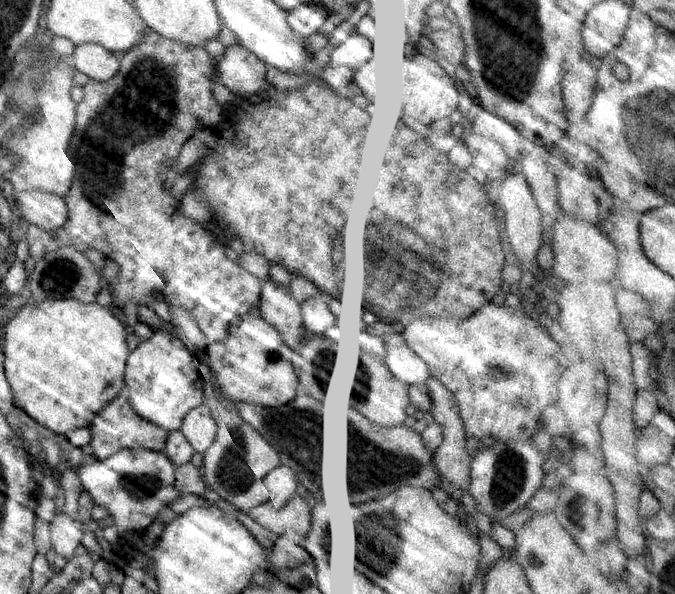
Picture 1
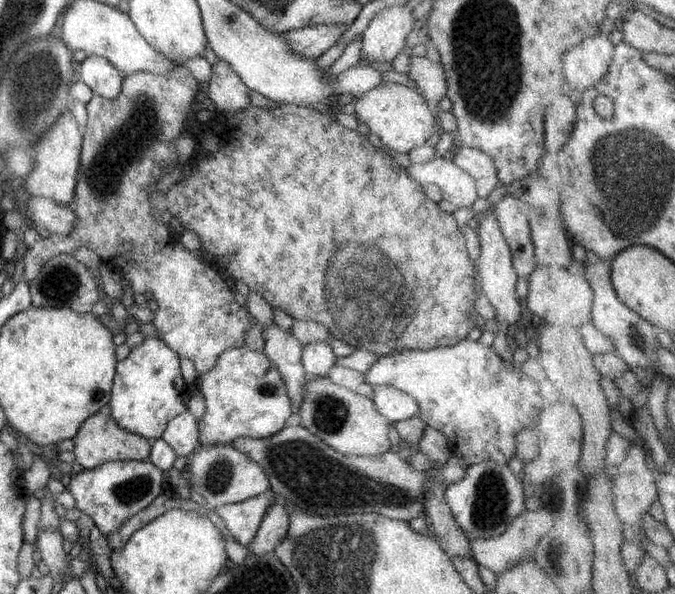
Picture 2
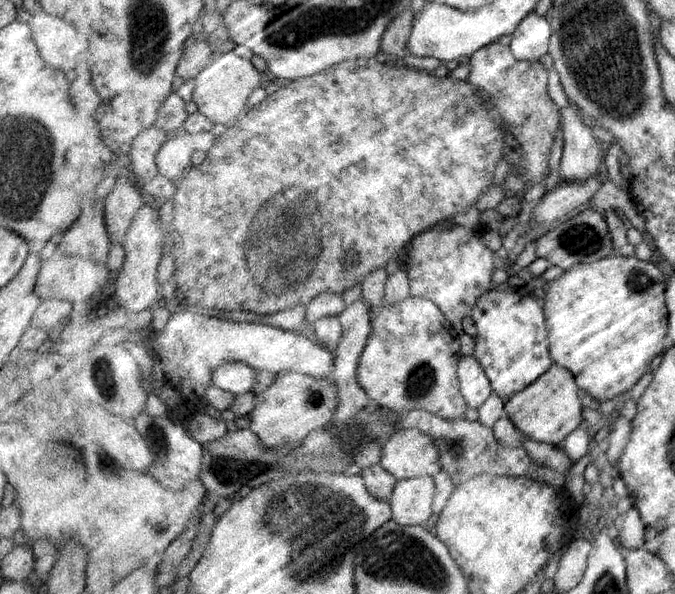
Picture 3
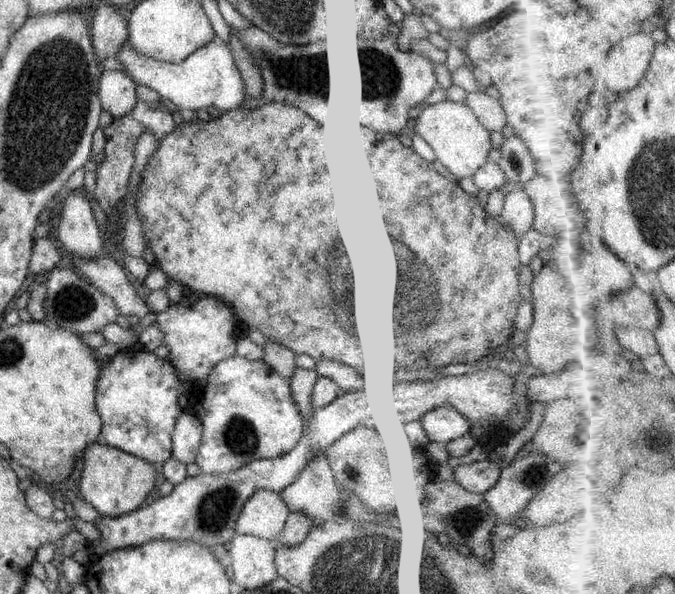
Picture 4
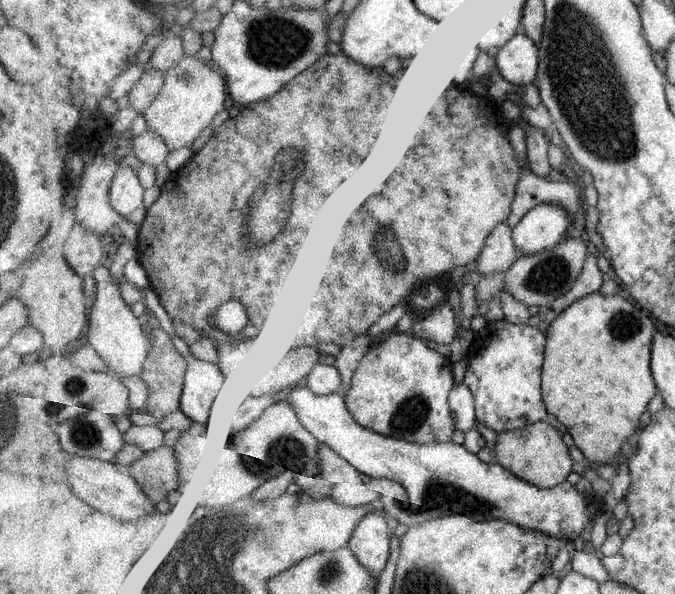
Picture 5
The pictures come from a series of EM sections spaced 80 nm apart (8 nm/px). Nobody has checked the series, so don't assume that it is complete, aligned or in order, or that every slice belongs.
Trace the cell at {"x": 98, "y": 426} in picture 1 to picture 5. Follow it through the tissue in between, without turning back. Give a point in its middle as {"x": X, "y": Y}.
{"x": 537, "y": 454}

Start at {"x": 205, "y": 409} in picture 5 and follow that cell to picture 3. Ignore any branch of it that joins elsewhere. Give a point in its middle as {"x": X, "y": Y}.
{"x": 235, "y": 378}

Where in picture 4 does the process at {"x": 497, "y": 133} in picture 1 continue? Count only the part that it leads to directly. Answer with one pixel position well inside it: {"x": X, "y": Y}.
{"x": 549, "y": 219}

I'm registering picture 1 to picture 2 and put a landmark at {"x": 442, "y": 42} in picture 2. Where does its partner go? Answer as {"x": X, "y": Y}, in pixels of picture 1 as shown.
{"x": 464, "y": 15}

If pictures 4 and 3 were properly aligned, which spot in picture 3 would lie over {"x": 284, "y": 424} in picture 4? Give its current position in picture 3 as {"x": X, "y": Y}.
{"x": 373, "y": 371}

